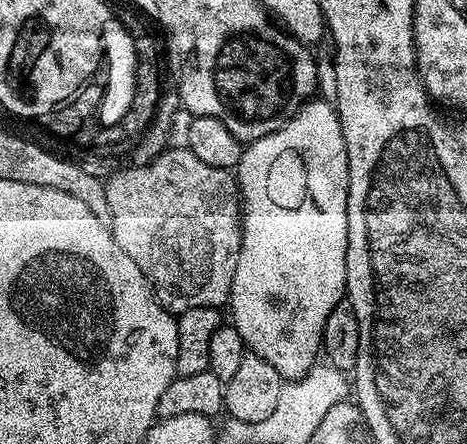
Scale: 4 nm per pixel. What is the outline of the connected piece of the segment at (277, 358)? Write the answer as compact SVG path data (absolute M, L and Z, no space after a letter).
M319 98L302 105L281 128L259 140L251 140L243 147L242 157L236 169L236 179L242 205L242 245L236 262L236 274L232 278L232 290L228 301L232 327L240 334L249 351L254 352L268 366L280 374L283 381L297 382L307 370L314 367L322 352L322 335L328 322L328 314L346 296L346 255L348 254L348 154L344 146L344 134L333 103L325 104Z

